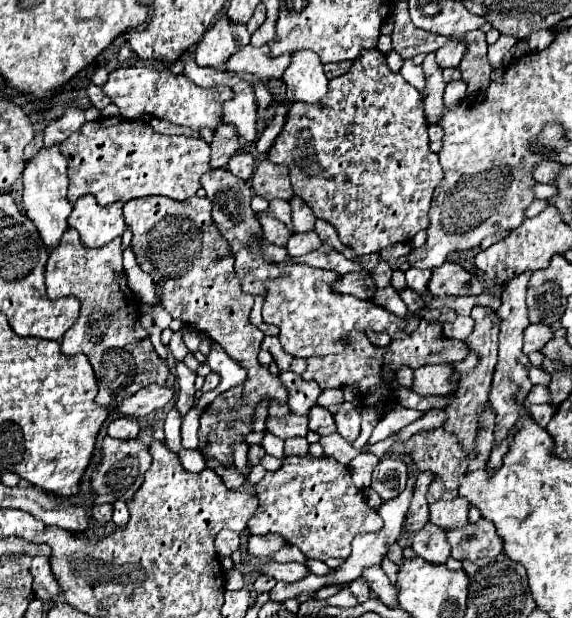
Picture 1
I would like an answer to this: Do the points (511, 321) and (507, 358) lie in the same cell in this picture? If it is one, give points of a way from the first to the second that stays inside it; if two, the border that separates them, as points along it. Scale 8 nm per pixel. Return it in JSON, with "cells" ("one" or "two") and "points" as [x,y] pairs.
{"cells":"one","points":[[510,340]]}

